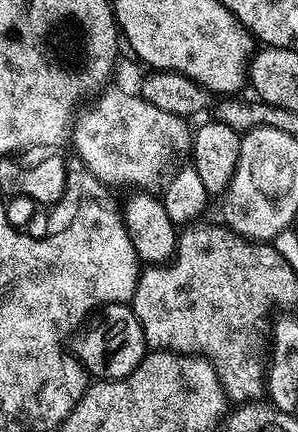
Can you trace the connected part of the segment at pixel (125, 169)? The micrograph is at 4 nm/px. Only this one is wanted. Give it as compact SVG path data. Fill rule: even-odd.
M111 86L104 87L94 97L96 100L80 116L78 113L74 117L74 155L83 161L84 168L92 172L105 185L120 184L123 188L131 188L127 190L162 189L165 182L170 180L180 165L188 159L193 139L192 125L187 125L190 123L182 116L168 114L166 110L157 110L157 106L145 102L142 96L134 91L131 93L126 92L123 88L109 87Z

